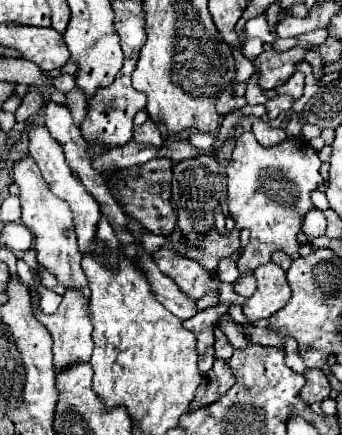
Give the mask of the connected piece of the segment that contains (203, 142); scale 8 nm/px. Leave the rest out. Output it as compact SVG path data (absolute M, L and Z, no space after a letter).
M199 133L199 135L189 135L189 141L201 149L201 151L211 151L213 149L213 143L215 143L215 135L209 135L209 133Z

